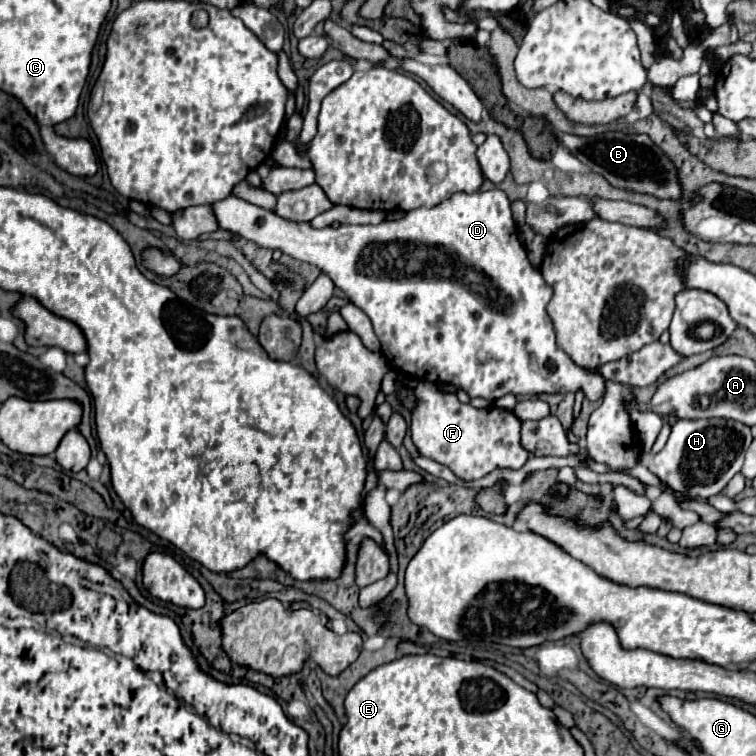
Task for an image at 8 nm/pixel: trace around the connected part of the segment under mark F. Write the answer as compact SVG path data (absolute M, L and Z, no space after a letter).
M419 382L415 386L417 394L417 408L411 412L411 434L413 434L413 444L417 446L419 454L425 458L431 458L443 466L447 466L455 476L461 480L481 480L493 470L519 470L525 466L525 462L531 458L531 452L523 448L519 440L519 432L523 422L509 410L503 408L473 408L471 404L461 404L455 394L445 394L441 392L433 382Z

